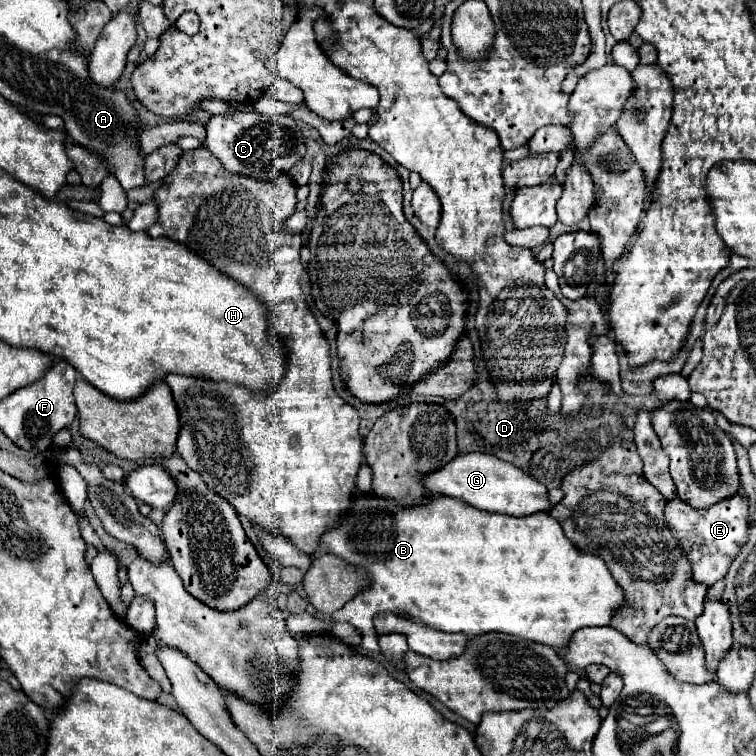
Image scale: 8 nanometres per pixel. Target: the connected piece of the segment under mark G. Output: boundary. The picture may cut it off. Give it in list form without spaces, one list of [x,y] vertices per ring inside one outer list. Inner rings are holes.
[[[458,454],[450,464],[446,464],[446,468],[440,468],[434,472],[434,476],[426,476],[426,488],[442,496],[464,500],[474,508],[516,518],[536,512],[550,512],[554,508],[554,504],[548,500],[548,488],[544,484],[518,466],[506,464],[490,454]]]

